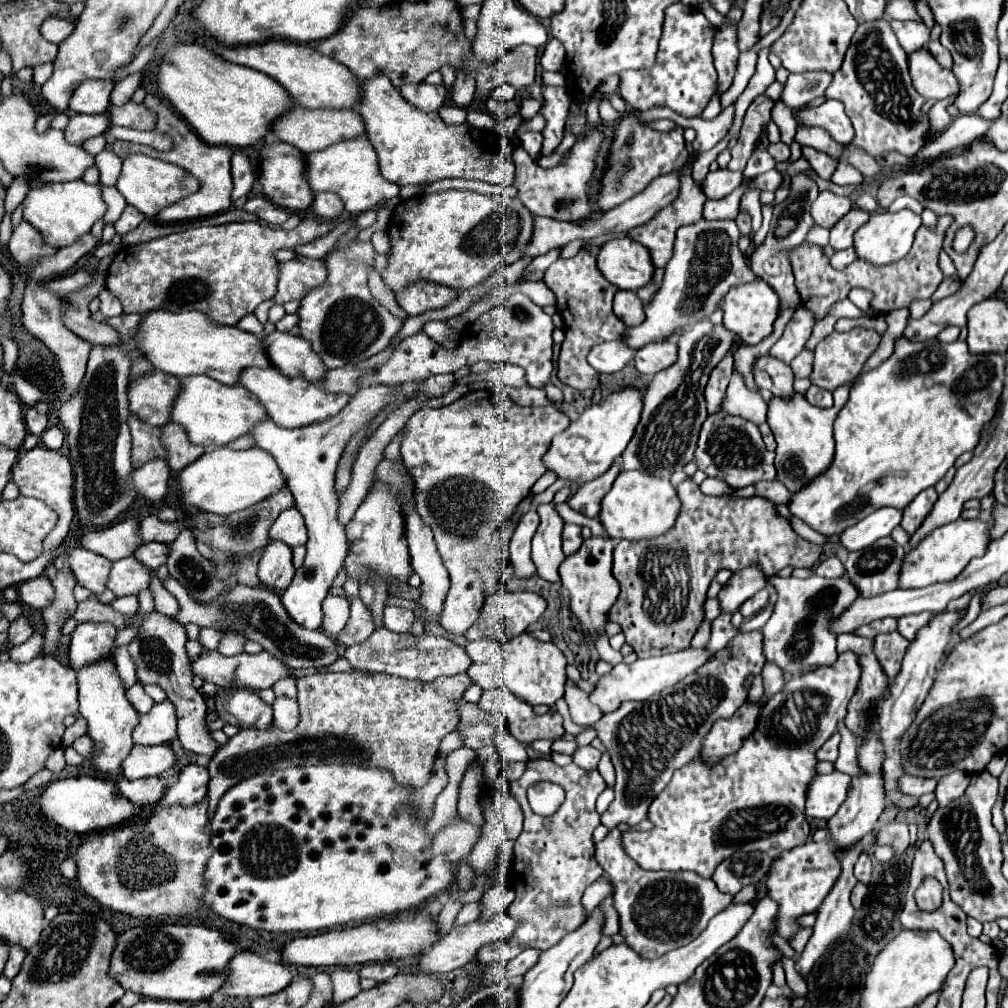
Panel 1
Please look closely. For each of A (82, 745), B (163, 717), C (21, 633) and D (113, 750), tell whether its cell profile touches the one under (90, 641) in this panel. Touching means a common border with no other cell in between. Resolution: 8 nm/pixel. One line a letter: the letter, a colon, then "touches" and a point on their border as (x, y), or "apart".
A: apart
B: apart
C: apart
D: touches (95, 661)

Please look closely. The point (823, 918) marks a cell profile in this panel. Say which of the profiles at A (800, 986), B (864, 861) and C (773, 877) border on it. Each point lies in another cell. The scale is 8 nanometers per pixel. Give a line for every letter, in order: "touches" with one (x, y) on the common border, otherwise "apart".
A: touches (797, 969)
B: touches (855, 863)
C: touches (836, 878)

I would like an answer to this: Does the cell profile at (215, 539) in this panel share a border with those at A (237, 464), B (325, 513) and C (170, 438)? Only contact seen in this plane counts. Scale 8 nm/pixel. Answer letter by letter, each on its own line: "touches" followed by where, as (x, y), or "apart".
A: touches (257, 503)
B: touches (292, 495)
C: apart

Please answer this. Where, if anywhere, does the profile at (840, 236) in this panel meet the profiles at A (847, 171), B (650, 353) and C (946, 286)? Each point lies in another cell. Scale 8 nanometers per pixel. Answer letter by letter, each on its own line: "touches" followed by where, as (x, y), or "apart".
A: apart
B: apart
C: apart

